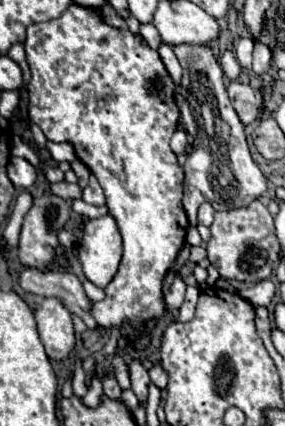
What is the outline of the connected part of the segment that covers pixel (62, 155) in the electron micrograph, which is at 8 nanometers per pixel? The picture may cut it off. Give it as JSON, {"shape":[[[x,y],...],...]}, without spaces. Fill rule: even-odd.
{"shape":[[[48,141],[47,149],[50,151],[52,158],[58,162],[73,162],[77,159],[73,146],[70,143],[54,143]]]}

